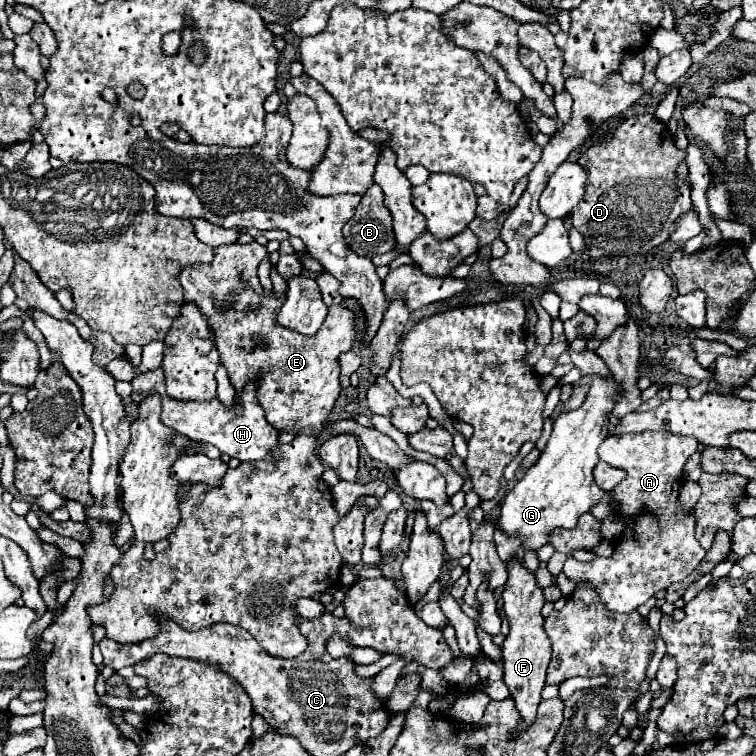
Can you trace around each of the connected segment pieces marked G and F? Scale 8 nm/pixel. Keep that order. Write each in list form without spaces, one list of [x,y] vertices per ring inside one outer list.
[[[599,375],[583,377],[581,383],[591,385],[585,403],[577,411],[561,413],[555,419],[549,443],[539,461],[529,467],[523,479],[507,491],[501,505],[497,529],[507,533],[511,539],[519,539],[525,551],[537,551],[547,545],[549,535],[555,529],[573,529],[577,519],[589,511],[591,505],[605,503],[615,509],[611,499],[607,499],[609,491],[603,493],[595,485],[593,467],[599,461],[597,449],[609,433],[609,413],[615,405],[615,397],[623,395],[623,389],[613,379],[603,379]]]
[[[517,559],[509,563],[509,581],[507,589],[503,591],[503,609],[507,613],[509,621],[509,635],[503,643],[503,681],[509,687],[509,695],[515,701],[515,707],[523,719],[521,725],[515,727],[513,735],[523,733],[537,715],[537,707],[543,701],[541,691],[545,687],[545,669],[551,659],[551,641],[547,639],[547,633],[543,629],[543,617],[541,617],[541,607],[543,607],[543,591],[535,581],[535,575],[525,569]]]

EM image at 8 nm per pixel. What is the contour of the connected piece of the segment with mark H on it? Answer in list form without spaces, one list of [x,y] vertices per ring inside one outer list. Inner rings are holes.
[[[158,368],[157,371],[139,375],[131,381],[133,385],[133,393],[131,393],[131,401],[135,405],[139,405],[149,393],[151,389],[159,393],[161,397],[161,423],[171,427],[173,431],[187,435],[193,441],[201,441],[201,443],[211,443],[215,445],[221,453],[229,455],[229,457],[237,457],[239,461],[259,461],[265,459],[267,455],[271,455],[271,449],[277,447],[277,431],[265,421],[263,409],[259,407],[259,401],[255,399],[255,391],[259,387],[259,383],[255,383],[253,379],[243,387],[243,393],[239,395],[239,403],[237,399],[233,401],[231,407],[225,407],[219,397],[213,397],[209,401],[177,401],[171,399],[166,393],[166,385],[162,378],[163,370]]]

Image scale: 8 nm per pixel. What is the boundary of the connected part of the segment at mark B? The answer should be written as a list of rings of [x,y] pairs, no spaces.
[[[377,183],[373,187],[369,187],[367,195],[361,199],[361,203],[355,209],[355,215],[345,223],[343,237],[349,245],[349,249],[355,251],[357,255],[373,257],[373,255],[387,253],[393,249],[395,235],[393,235],[393,227],[391,227],[391,213],[383,205],[383,191],[377,187]]]

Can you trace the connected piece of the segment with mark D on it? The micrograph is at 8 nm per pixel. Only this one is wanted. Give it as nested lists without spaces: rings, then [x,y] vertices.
[[[649,113],[625,119],[611,139],[589,147],[579,157],[579,165],[587,171],[587,181],[583,199],[573,207],[571,217],[573,225],[585,237],[591,257],[647,253],[669,239],[671,231],[675,231],[675,221],[681,215],[695,211],[691,203],[691,181],[675,177],[675,169],[681,161],[685,161],[685,157],[687,153],[675,147],[675,139],[667,125]]]

